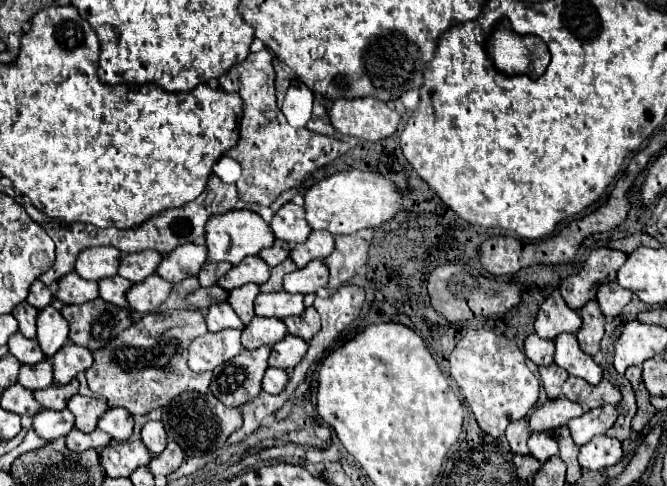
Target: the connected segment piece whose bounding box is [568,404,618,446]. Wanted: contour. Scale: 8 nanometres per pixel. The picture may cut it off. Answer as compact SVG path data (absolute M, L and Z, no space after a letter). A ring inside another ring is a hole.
M606 404L606 406L600 406L600 408L594 408L594 410L588 410L584 412L582 416L578 418L572 418L568 422L568 428L572 432L572 438L578 446L586 444L588 440L592 440L594 436L600 436L600 434L606 434L614 422L616 422L616 408L612 404Z

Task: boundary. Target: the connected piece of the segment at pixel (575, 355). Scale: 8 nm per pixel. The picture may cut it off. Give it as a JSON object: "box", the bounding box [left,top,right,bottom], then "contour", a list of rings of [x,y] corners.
{"box":[554,334,602,384],"contour":[[[560,334],[556,340],[554,362],[564,368],[568,374],[584,378],[590,384],[598,384],[602,380],[602,368],[594,362],[592,356],[580,350],[574,334]]]}

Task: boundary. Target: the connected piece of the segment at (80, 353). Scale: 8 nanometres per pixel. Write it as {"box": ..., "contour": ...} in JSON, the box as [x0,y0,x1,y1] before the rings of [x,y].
{"box":[52,342,94,384],"contour":[[[68,342],[60,352],[56,352],[56,358],[52,358],[54,380],[60,384],[68,384],[72,378],[76,378],[76,374],[86,372],[92,366],[92,362],[94,358],[88,348]]]}

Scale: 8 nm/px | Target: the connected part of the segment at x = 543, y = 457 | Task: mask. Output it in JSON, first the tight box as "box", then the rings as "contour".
{"box":[528,432,558,462],"contour":[[[534,432],[528,440],[528,448],[530,454],[536,456],[536,460],[540,462],[546,462],[558,454],[558,442],[550,432]]]}

